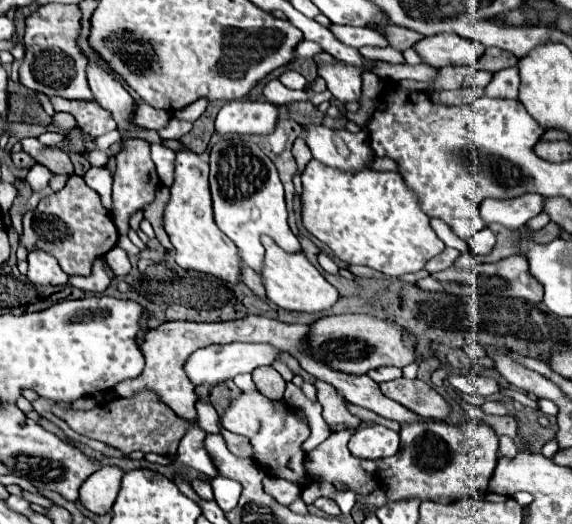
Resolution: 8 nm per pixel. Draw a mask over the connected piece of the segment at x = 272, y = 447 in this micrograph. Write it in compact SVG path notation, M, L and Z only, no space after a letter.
M257 391L243 393L237 397L229 409L225 411L221 419L223 427L249 437L253 449L255 449L255 461L273 477L281 477L299 485L309 485L309 475L305 471L305 453L301 449L301 443L309 437L309 425L301 423L295 409L289 411L275 411L269 403L269 399Z

